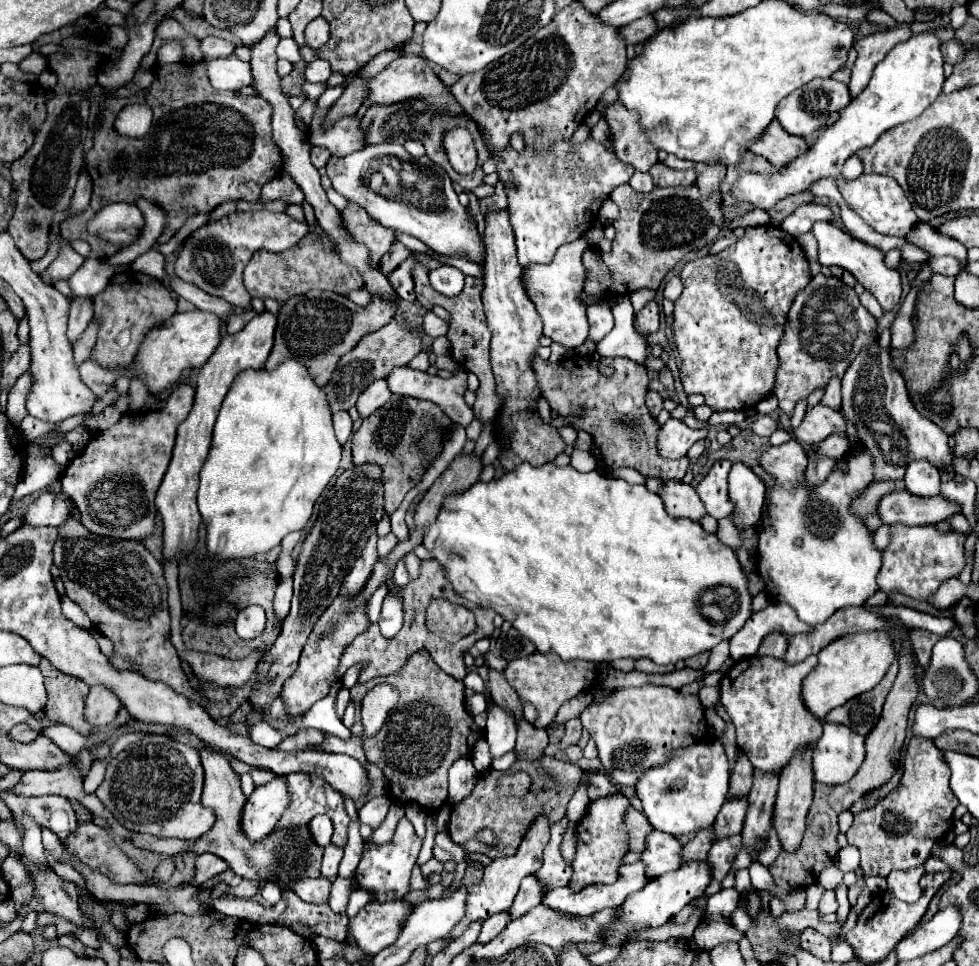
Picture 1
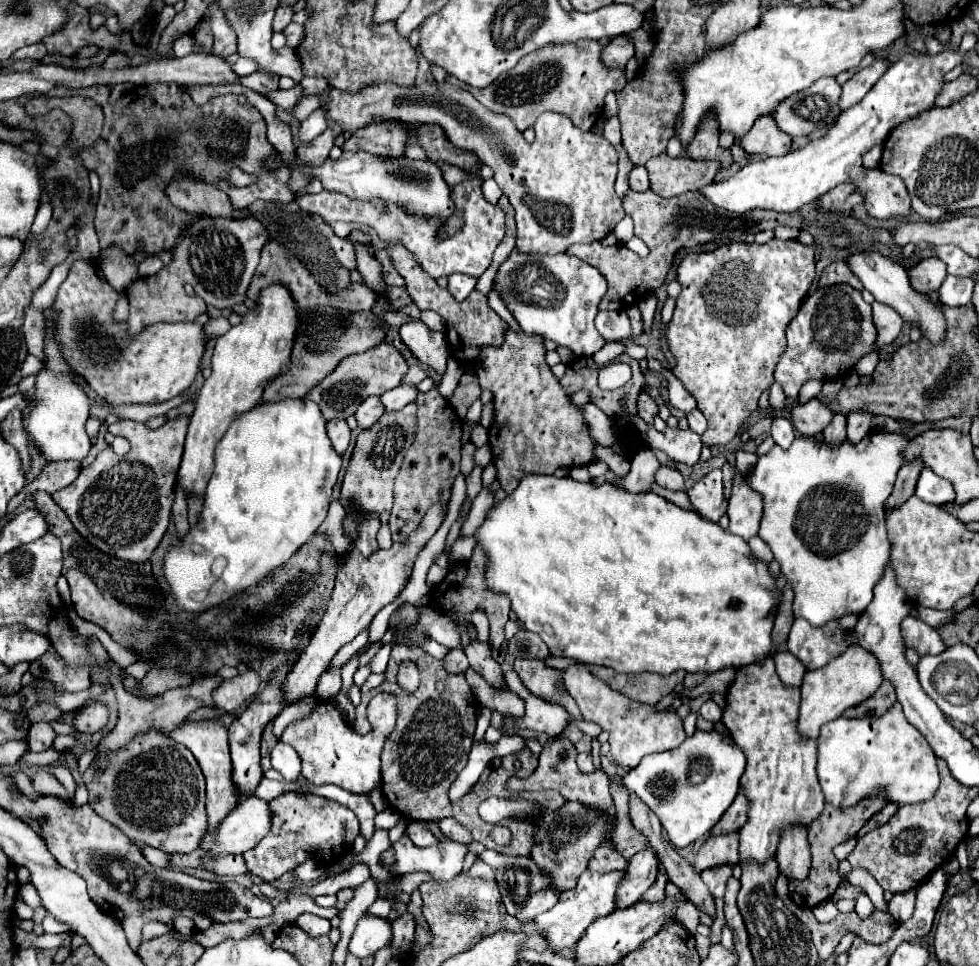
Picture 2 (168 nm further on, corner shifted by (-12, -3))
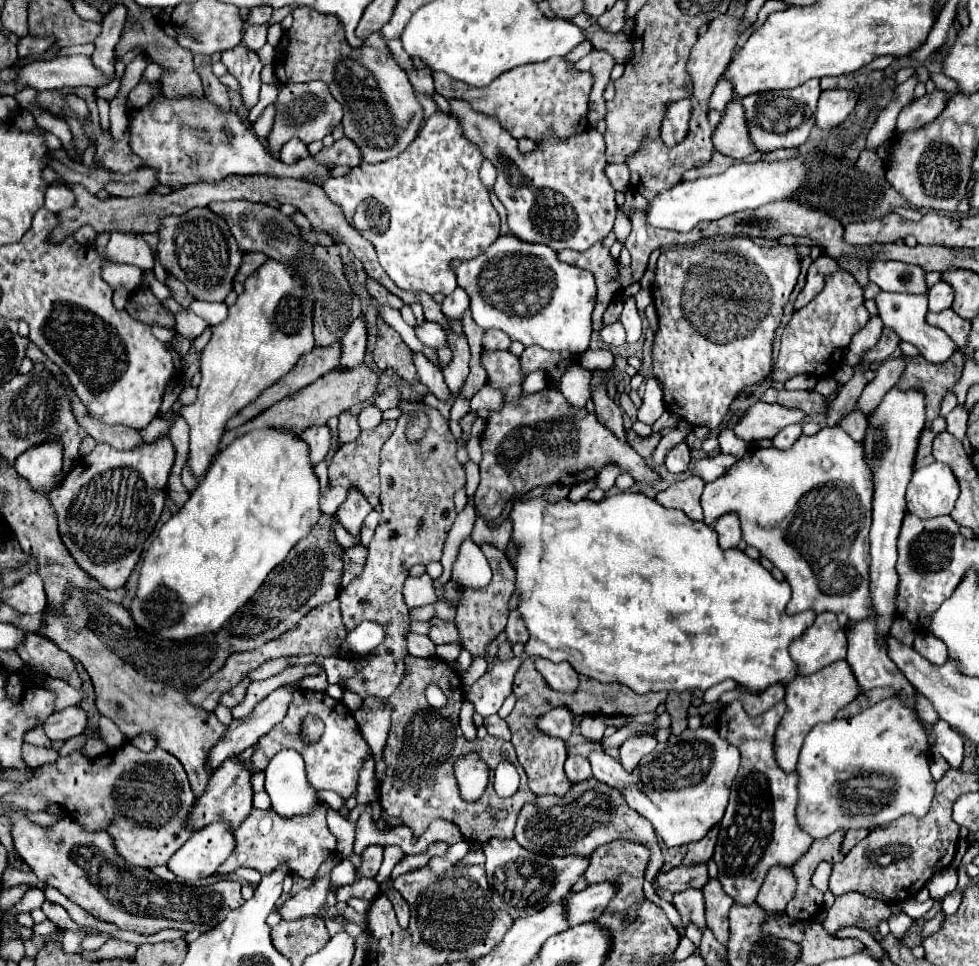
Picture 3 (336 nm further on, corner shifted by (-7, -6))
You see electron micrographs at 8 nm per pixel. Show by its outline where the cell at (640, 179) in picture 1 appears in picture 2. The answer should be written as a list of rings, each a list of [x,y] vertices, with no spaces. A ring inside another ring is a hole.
[[[632,167],[632,171],[628,173],[628,185],[632,191],[646,191],[648,189],[648,173],[644,171],[644,167]]]

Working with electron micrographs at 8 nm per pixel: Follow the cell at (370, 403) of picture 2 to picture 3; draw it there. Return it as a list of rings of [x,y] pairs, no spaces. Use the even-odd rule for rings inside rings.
[[[343,412],[339,416],[339,440],[341,444],[353,442],[355,438],[359,438],[361,430],[359,430],[359,414],[351,414],[351,412]]]

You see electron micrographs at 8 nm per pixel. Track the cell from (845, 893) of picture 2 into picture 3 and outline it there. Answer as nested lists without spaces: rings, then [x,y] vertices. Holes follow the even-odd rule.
[[[841,894],[833,906],[827,912],[827,918],[823,922],[825,930],[829,934],[835,934],[837,928],[841,926],[859,926],[859,920],[865,920],[871,926],[877,926],[881,920],[889,920],[891,914],[899,912],[901,906],[897,904],[887,904],[875,898],[867,898],[865,894]]]

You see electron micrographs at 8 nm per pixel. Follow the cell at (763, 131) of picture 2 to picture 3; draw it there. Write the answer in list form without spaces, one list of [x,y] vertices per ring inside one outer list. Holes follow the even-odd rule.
[[[731,100],[725,108],[725,114],[713,132],[713,144],[715,150],[735,158],[743,160],[751,154],[755,154],[755,144],[751,142],[751,134],[747,132],[747,120],[745,120],[745,110],[741,102]]]

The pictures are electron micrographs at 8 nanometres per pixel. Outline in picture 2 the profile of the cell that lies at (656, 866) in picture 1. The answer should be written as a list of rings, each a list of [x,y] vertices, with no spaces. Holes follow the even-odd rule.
[[[640,851],[628,859],[628,867],[624,869],[624,879],[616,889],[616,909],[632,907],[640,895],[652,885],[656,877],[656,855],[654,851]]]

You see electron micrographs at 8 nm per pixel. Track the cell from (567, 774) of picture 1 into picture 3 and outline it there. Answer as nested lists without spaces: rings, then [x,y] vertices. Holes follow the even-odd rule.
[[[407,654],[405,668],[407,668],[407,678],[403,680],[403,684],[395,690],[395,694],[391,698],[367,698],[367,702],[363,702],[363,706],[361,706],[363,710],[371,710],[371,708],[375,710],[375,708],[391,706],[391,710],[393,710],[391,722],[403,720],[403,726],[391,726],[389,738],[387,738],[387,744],[383,750],[387,770],[385,770],[383,782],[379,786],[381,808],[389,816],[401,818],[403,824],[409,826],[415,836],[421,836],[427,830],[431,820],[447,818],[461,828],[461,834],[469,842],[485,844],[491,838],[513,838],[513,828],[515,828],[519,810],[523,808],[523,804],[537,800],[537,796],[531,794],[531,790],[527,786],[527,776],[525,776],[525,770],[519,766],[515,748],[511,746],[511,742],[505,742],[501,738],[491,736],[491,738],[483,738],[481,742],[469,742],[469,740],[465,740],[463,734],[459,734],[461,732],[459,710],[461,710],[461,704],[465,700],[463,690],[461,690],[463,686],[461,686],[459,674],[453,668],[449,668],[441,658],[437,658],[437,656],[415,658],[415,656]],[[429,682],[437,682],[447,696],[447,704],[439,710],[431,708],[425,700],[425,686]],[[473,750],[489,766],[491,776],[489,776],[489,786],[487,786],[485,794],[475,802],[467,802],[461,798],[453,766],[455,766],[457,758],[461,758]],[[501,760],[509,760],[511,764],[515,764],[515,768],[519,770],[520,774],[519,790],[507,800],[501,800],[495,794],[495,790],[491,788],[493,768]],[[499,808],[507,808],[507,812],[509,812],[507,820],[493,820],[491,818],[489,810],[499,810]]]

